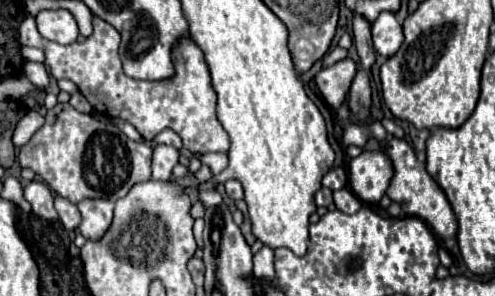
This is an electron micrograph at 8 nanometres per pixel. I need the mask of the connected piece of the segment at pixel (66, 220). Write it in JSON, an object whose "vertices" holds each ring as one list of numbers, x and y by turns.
{"vertices":[[54,197,54,207,56,207,56,211,58,211,58,217,60,217,62,225,64,225,68,231,78,229,82,217,80,217,80,213,78,213,78,209,76,209,74,203,66,201,64,197]]}

